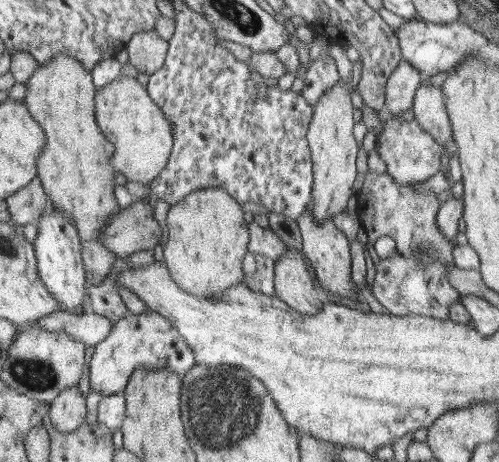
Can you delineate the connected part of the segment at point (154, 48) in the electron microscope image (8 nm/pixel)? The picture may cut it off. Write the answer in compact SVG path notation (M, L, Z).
M153 28L133 36L126 46L128 61L147 76L151 76L164 66L168 54L168 40Z

